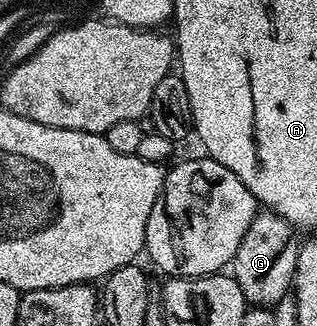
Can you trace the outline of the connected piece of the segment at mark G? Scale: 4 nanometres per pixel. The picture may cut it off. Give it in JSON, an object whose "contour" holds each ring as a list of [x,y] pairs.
{"contour":[[[270,210],[256,211],[255,217],[249,222],[229,265],[230,275],[234,276],[237,286],[241,286],[241,294],[248,305],[274,306],[292,291],[299,249],[295,246],[287,248],[291,235],[291,225]]]}

